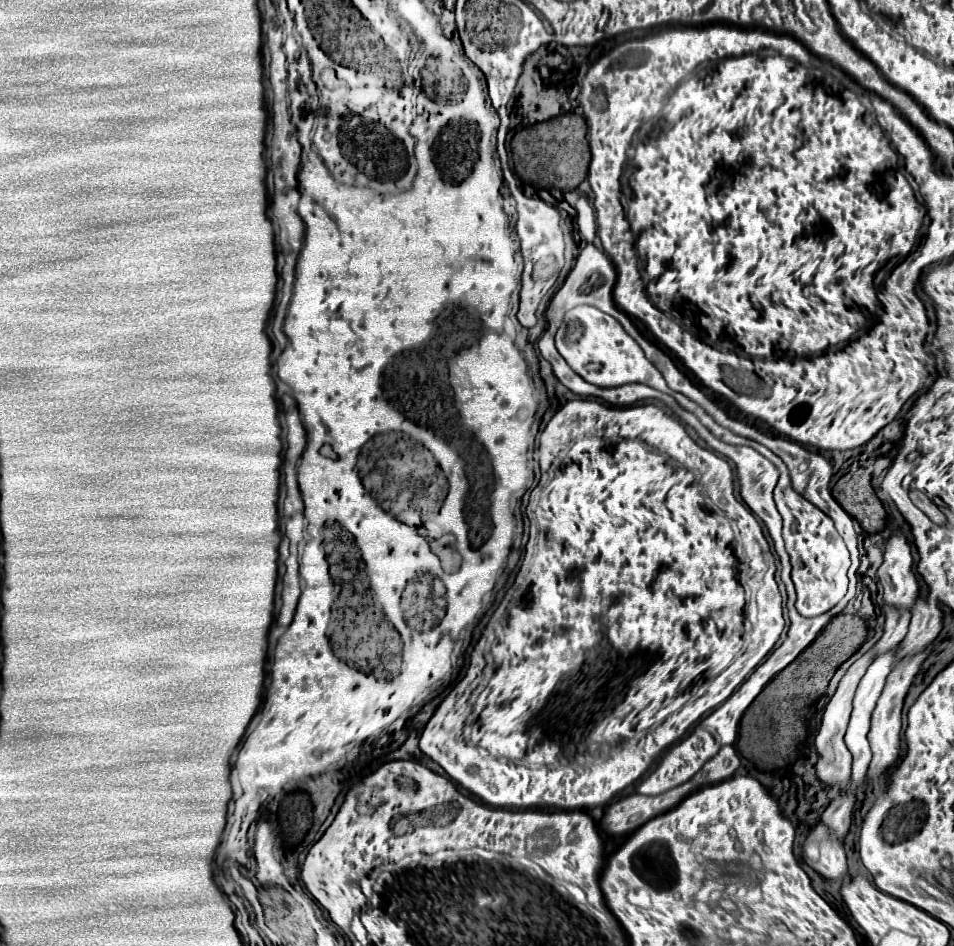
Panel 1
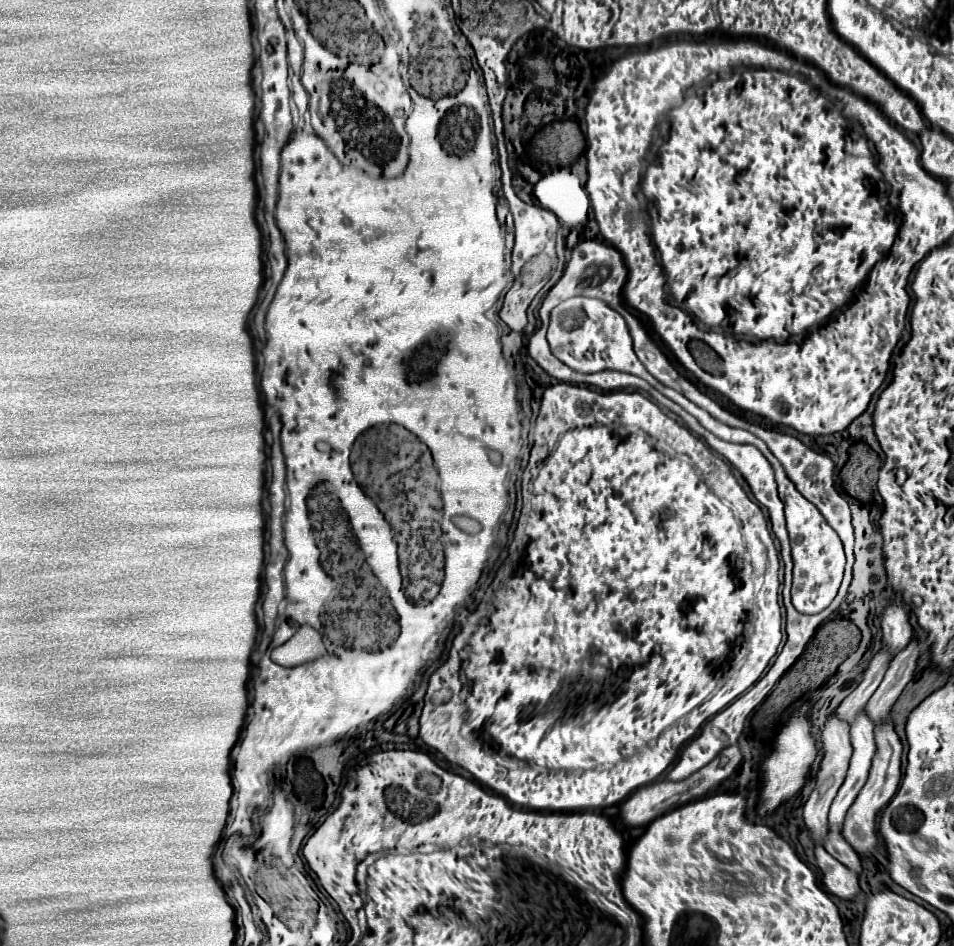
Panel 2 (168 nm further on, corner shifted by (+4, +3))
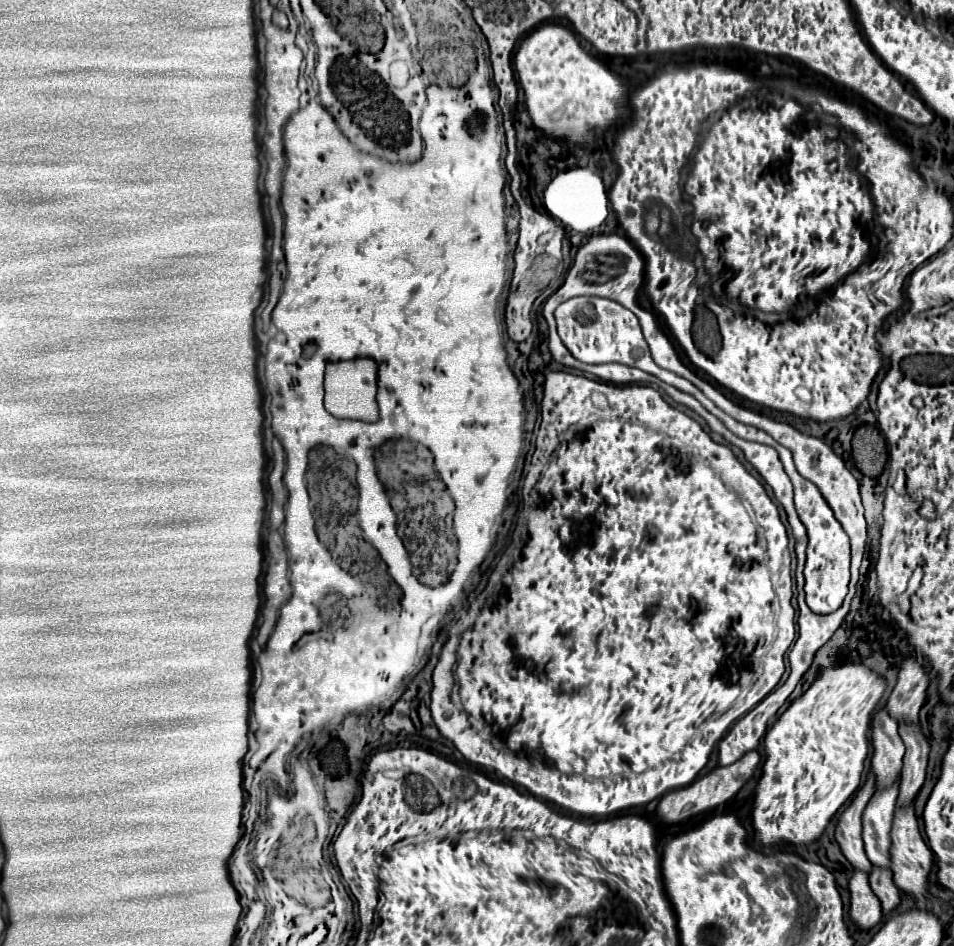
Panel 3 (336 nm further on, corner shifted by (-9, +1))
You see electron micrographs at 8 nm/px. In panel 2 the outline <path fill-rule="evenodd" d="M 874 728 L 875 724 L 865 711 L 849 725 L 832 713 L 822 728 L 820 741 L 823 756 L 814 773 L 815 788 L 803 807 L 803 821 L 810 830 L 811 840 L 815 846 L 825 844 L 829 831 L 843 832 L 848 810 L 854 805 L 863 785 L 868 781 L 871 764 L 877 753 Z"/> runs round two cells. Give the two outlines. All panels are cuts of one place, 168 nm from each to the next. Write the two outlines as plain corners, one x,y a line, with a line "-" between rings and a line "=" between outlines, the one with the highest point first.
865,711
849,724
853,753
851,753
846,779
830,807
829,831
843,832
848,810
850,810
851,805
854,805
863,785
868,781
871,764
875,753
877,753
874,728
875,724
868,718
=
835,713
829,715
829,719
824,728
822,728
820,741
823,756
814,773
813,784
815,788
803,807
803,821
806,827
808,827
808,830
810,830
811,840
814,842
815,846
823,846
823,844
825,844
827,833
829,833
830,807
832,801
834,801
834,798
838,795
839,788
842,787
842,783
846,779
851,753
853,753
849,725
840,720

